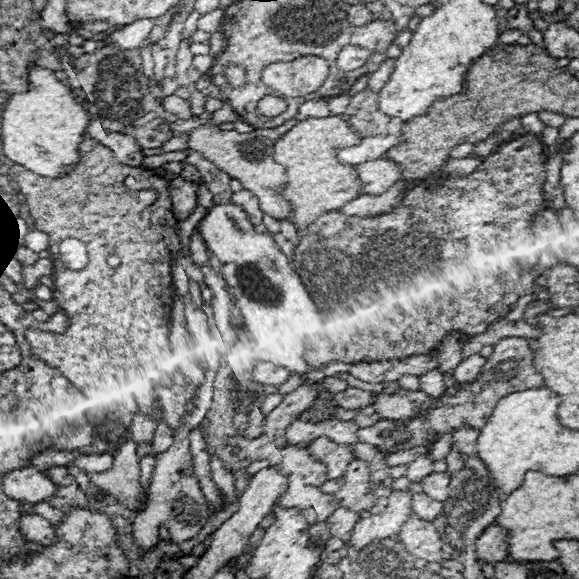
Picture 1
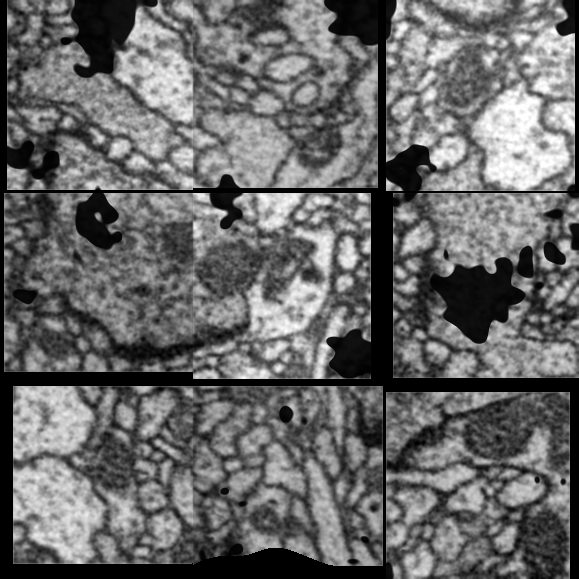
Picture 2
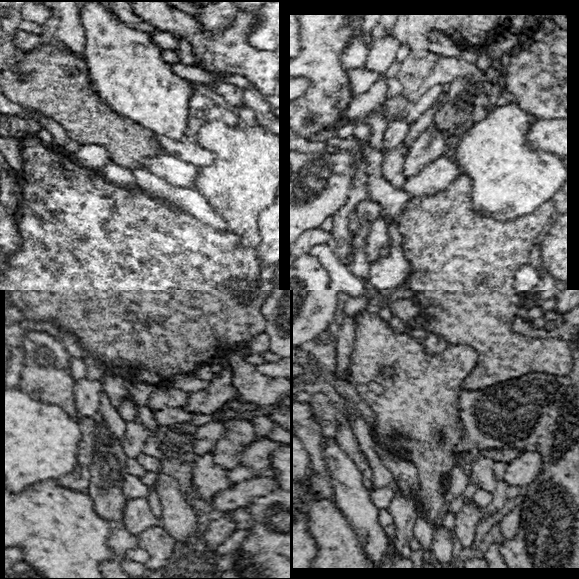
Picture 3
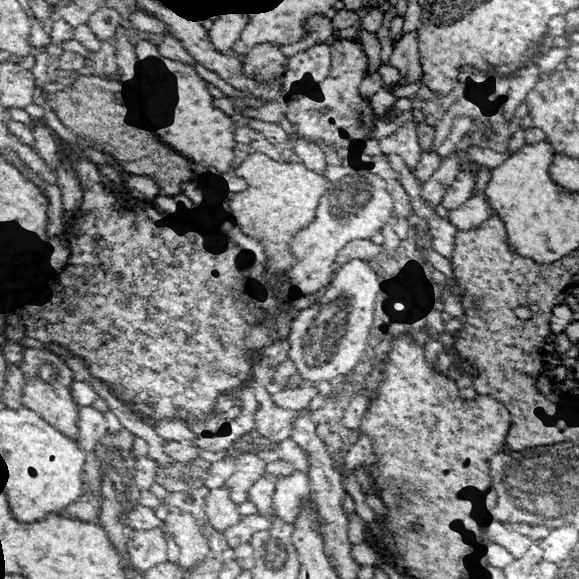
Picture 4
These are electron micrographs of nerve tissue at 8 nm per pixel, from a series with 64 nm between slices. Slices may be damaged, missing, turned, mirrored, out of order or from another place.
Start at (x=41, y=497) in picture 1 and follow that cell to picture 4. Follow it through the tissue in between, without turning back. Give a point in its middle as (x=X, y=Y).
(x=558, y=546)

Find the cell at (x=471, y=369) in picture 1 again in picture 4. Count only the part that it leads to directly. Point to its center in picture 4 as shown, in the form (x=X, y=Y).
(x=92, y=424)

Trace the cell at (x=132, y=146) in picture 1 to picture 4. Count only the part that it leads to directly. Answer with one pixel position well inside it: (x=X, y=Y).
(x=471, y=216)

